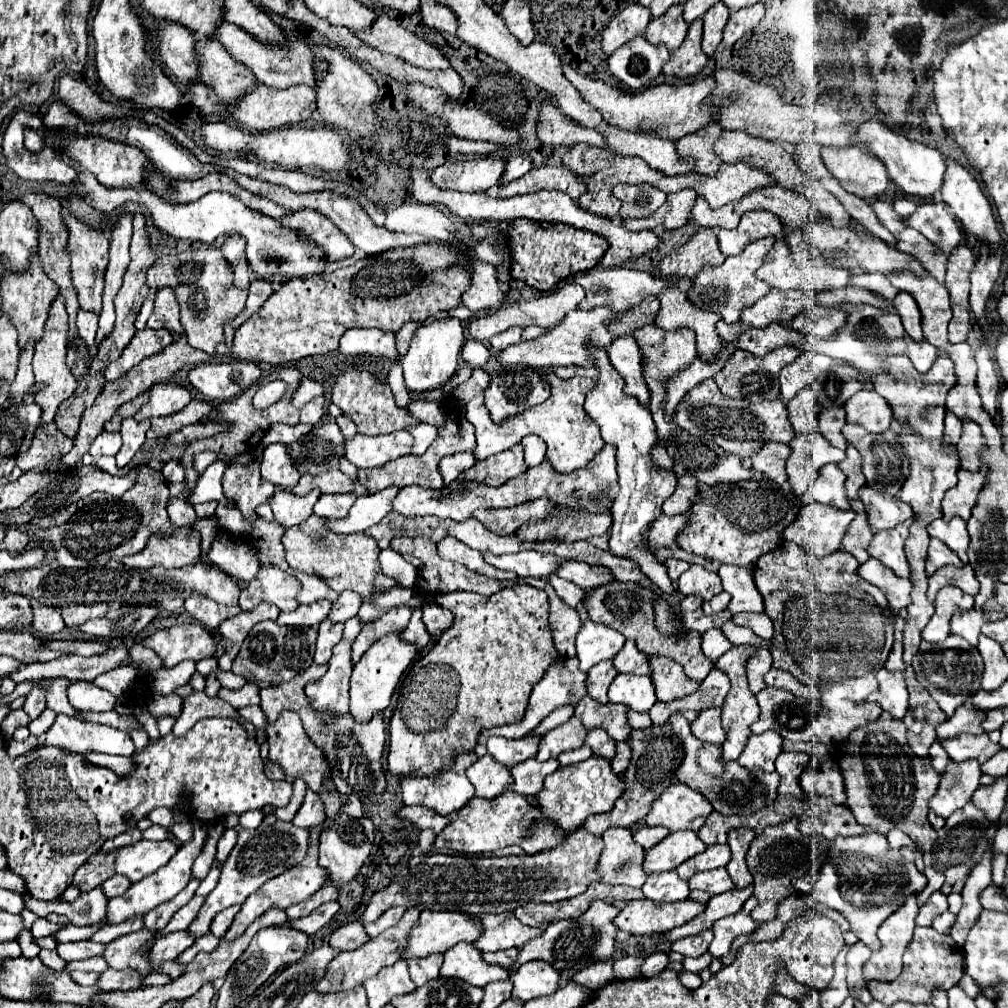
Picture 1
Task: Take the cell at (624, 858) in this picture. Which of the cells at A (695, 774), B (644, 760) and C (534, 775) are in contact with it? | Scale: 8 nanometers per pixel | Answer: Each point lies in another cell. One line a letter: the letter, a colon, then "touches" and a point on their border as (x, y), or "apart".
A: apart
B: touches (614, 827)
C: apart

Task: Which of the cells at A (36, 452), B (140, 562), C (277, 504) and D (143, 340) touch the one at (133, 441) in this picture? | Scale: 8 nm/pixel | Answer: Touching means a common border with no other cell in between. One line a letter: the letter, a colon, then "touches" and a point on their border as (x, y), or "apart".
A: apart
B: apart
C: apart
D: apart

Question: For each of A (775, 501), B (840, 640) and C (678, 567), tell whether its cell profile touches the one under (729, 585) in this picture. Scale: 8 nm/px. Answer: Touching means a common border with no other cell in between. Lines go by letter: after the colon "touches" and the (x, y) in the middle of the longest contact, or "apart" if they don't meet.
A: touches (734, 564)
B: touches (758, 589)
C: apart

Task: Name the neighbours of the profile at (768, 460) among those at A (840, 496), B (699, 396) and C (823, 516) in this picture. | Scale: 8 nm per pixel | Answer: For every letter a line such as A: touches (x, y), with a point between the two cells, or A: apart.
A: apart
B: touches (769, 442)
C: apart

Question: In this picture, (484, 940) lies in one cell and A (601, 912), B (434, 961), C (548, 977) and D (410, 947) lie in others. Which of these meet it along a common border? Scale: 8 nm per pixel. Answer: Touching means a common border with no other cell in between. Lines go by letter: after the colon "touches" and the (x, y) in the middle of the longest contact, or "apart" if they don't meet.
A: touches (532, 938)
B: apart
C: apart
D: touches (479, 925)

